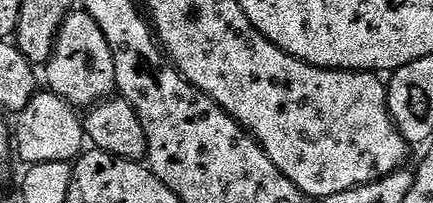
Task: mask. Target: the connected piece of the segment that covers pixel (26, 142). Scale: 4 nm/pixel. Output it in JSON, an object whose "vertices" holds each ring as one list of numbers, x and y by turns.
{"vertices":[[49,89,39,90,28,101,24,110,17,112,16,123,16,155,26,162,26,165,47,163,48,161,64,161,73,164,83,154,87,146,84,119,76,108,64,101]]}

